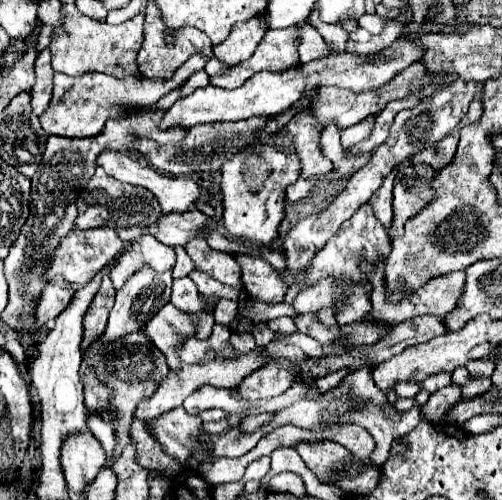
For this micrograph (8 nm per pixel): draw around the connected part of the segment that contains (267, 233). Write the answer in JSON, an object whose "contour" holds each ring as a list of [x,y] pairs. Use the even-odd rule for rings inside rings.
{"contour":[[[271,135],[253,151],[243,151],[243,157],[233,157],[221,167],[221,191],[225,205],[225,227],[237,237],[253,245],[269,245],[277,239],[277,229],[283,219],[285,189],[301,177],[301,161],[295,153],[289,135]]]}

